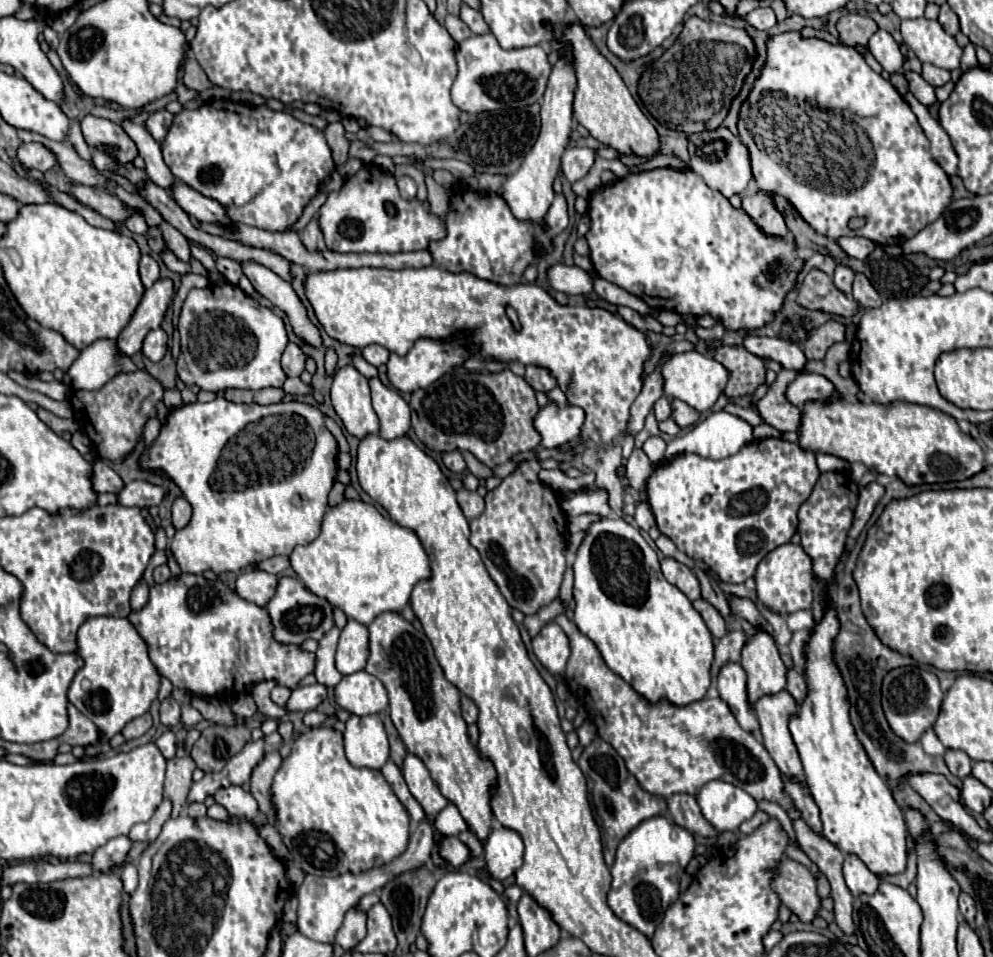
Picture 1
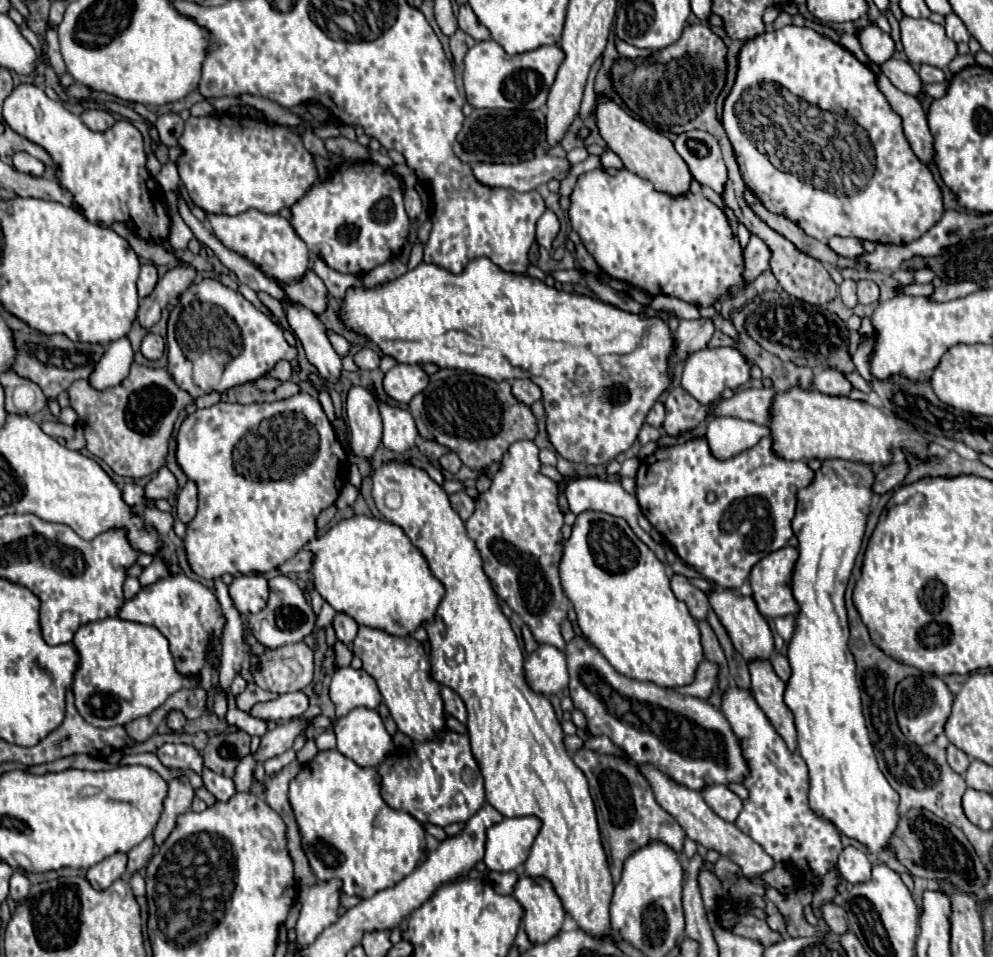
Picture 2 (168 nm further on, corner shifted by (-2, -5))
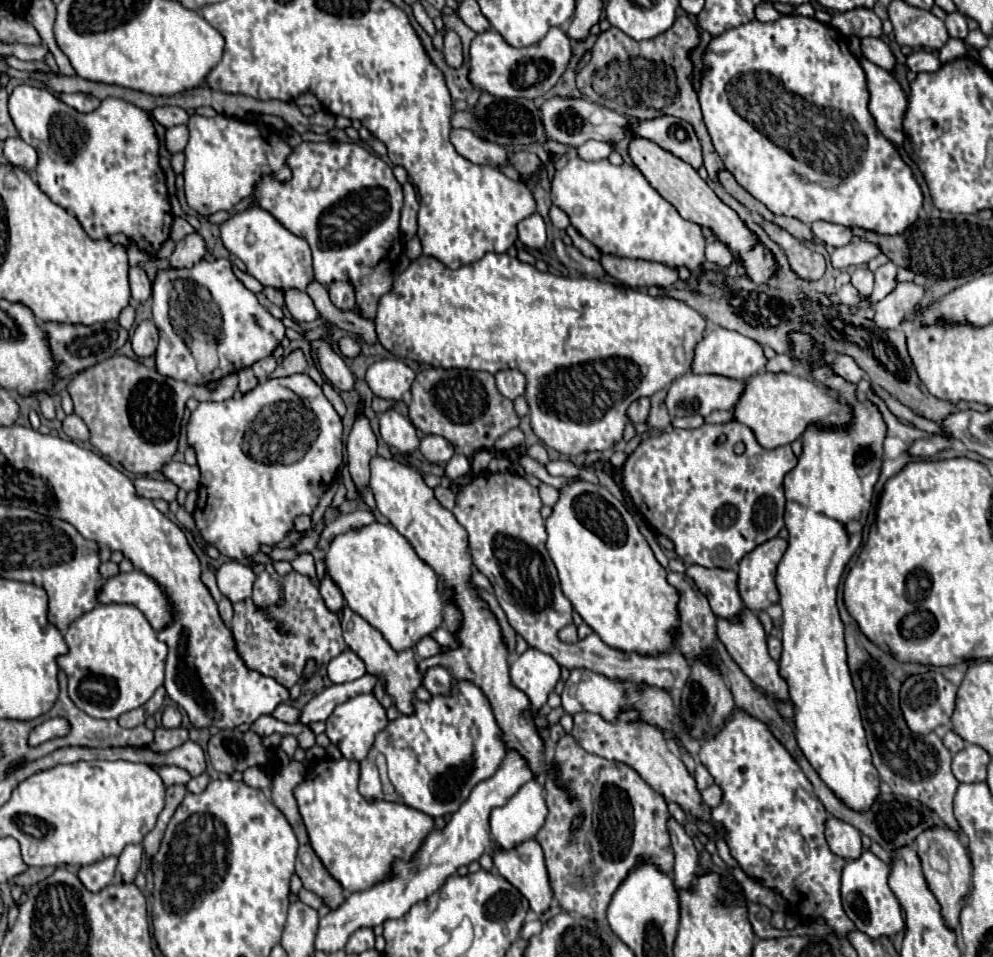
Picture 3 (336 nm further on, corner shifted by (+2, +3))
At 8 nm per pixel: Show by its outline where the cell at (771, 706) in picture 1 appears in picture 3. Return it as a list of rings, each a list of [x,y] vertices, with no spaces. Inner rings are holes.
[[[744,608],[744,610],[738,614],[738,622],[732,622],[732,620],[726,620],[726,618],[718,618],[718,638],[720,638],[720,642],[726,646],[728,654],[732,656],[732,660],[742,668],[742,672],[744,672],[766,696],[788,700],[788,684],[786,684],[786,680],[778,674],[778,664],[776,664],[776,662],[770,658],[770,654],[768,654],[764,628],[762,628],[760,620],[758,620],[748,608]]]

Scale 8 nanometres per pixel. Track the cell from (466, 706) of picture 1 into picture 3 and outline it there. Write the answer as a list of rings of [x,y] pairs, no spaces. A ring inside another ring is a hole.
[[[432,666],[424,672],[422,684],[430,694],[444,694],[450,688],[450,672],[444,666]]]

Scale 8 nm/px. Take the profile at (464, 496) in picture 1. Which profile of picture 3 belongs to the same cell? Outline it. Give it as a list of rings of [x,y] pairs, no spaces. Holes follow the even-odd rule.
[[[436,486],[436,488],[434,488],[434,496],[436,496],[436,500],[440,502],[440,506],[444,506],[446,510],[452,510],[452,504],[456,502],[456,494],[454,494],[450,488]]]

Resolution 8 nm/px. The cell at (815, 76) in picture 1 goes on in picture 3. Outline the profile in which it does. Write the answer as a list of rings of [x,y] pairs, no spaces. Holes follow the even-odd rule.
[[[780,16],[778,20],[766,22],[766,24],[752,20],[748,24],[730,28],[728,32],[722,32],[720,36],[714,36],[702,54],[702,64],[706,70],[702,72],[700,90],[696,92],[700,106],[702,106],[704,124],[708,128],[712,144],[716,152],[720,154],[726,170],[732,172],[736,182],[744,190],[748,190],[756,200],[760,200],[770,212],[796,216],[804,224],[812,224],[812,220],[826,220],[832,224],[842,224],[846,228],[858,226],[864,230],[872,230],[876,234],[904,232],[908,224],[916,222],[916,216],[922,208],[922,190],[918,182],[914,180],[912,170],[902,162],[896,148],[888,140],[884,140],[884,136],[880,136],[880,130],[876,128],[868,112],[868,90],[866,90],[864,70],[860,68],[858,60],[852,56],[852,52],[848,50],[842,38],[844,36],[836,28],[818,22],[816,18],[806,18],[806,16]]]

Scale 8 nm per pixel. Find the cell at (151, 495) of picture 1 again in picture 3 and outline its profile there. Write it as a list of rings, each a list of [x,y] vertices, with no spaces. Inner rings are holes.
[[[168,462],[164,466],[164,474],[168,480],[172,480],[178,488],[192,492],[200,484],[200,468],[188,466],[186,462]]]

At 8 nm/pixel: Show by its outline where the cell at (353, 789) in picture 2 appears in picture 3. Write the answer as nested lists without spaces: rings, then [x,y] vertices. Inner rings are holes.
[[[322,760],[314,764],[294,796],[314,852],[348,894],[384,882],[394,860],[410,860],[434,830],[434,818],[396,802],[366,802],[358,792],[358,762]]]

